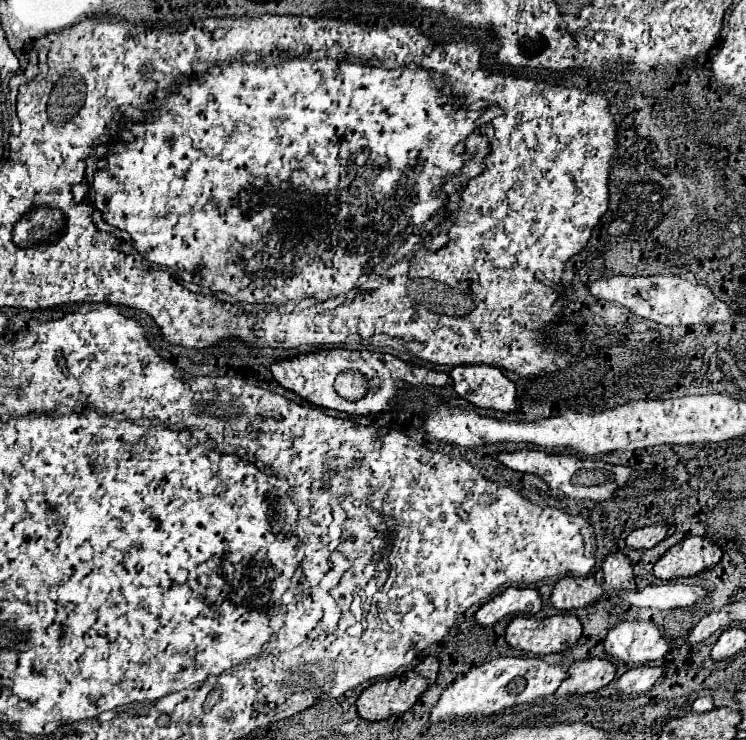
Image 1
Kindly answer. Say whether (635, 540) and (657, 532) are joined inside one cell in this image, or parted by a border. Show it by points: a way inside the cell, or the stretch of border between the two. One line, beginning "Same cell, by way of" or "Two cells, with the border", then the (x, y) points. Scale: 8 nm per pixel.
Same cell, by way of (646, 537)

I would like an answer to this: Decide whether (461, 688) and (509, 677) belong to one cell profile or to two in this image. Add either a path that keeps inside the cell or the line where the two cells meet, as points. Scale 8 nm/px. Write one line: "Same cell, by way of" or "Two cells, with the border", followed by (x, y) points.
Same cell, by way of (504, 679)

